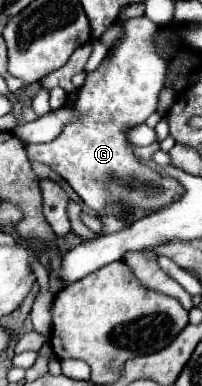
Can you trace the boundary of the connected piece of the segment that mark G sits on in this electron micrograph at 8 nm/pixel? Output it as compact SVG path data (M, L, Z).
M136 17L124 23L124 31L126 35L120 41L120 45L114 49L112 57L106 57L94 73L88 73L84 85L78 89L78 97L72 105L78 117L72 123L64 125L62 133L54 141L26 147L30 161L44 163L52 171L62 175L92 211L96 213L106 211L106 215L114 215L114 217L124 217L124 213L132 209L158 211L174 203L174 199L182 197L182 185L176 179L142 165L140 157L136 157L132 151L132 143L128 141L128 131L142 125L156 111L158 93L164 87L166 59L156 53L154 49L156 45L152 41L158 31L158 25L154 25L148 17Z

